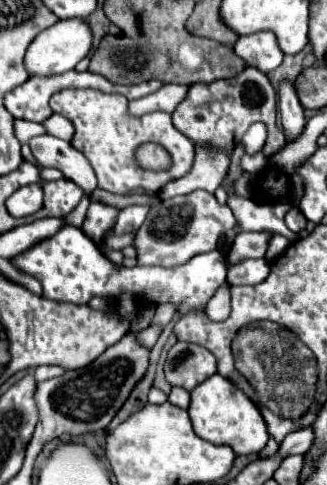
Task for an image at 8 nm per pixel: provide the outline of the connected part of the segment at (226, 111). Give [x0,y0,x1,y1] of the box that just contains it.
[175,67,285,157]

